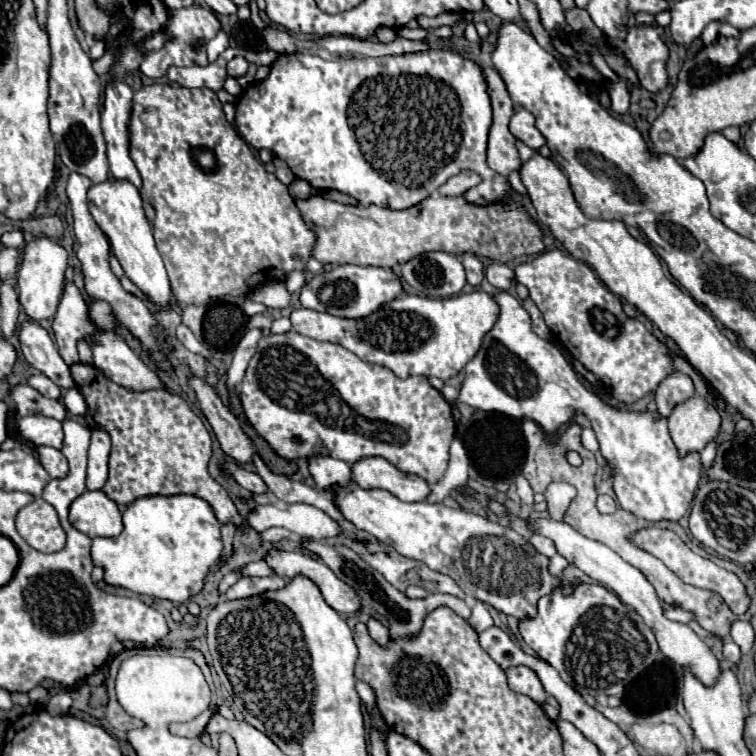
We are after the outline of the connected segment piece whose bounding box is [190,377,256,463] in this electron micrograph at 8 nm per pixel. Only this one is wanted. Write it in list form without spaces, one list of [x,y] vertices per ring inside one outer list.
[[[190,377],[190,387],[196,391],[200,407],[208,423],[212,425],[222,451],[236,463],[250,463],[252,455],[256,453],[256,447],[252,445],[250,437],[242,431],[238,419],[230,413],[228,407],[222,405],[220,397],[214,393],[212,387],[206,385],[204,379]]]

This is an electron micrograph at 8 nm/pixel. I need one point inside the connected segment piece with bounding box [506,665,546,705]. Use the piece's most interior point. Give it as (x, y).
(521, 679)

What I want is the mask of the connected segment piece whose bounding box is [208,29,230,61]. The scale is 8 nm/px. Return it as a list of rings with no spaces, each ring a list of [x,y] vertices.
[[[221,29],[216,37],[208,43],[208,57],[210,57],[210,61],[214,61],[222,51],[229,47],[229,38],[229,35]]]

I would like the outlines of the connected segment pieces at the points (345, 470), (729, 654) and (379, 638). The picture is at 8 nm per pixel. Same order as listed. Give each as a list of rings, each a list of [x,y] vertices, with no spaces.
[[[310,457],[308,469],[320,491],[330,491],[330,485],[344,487],[352,479],[350,465],[334,457]]]
[[[730,637],[724,639],[723,656],[734,665],[737,665],[742,658],[740,648],[732,641]]]
[[[370,619],[368,623],[366,623],[366,627],[368,627],[368,633],[370,633],[370,637],[378,643],[378,645],[386,645],[388,643],[388,627],[386,625],[382,625],[380,621],[376,621],[376,619]]]

